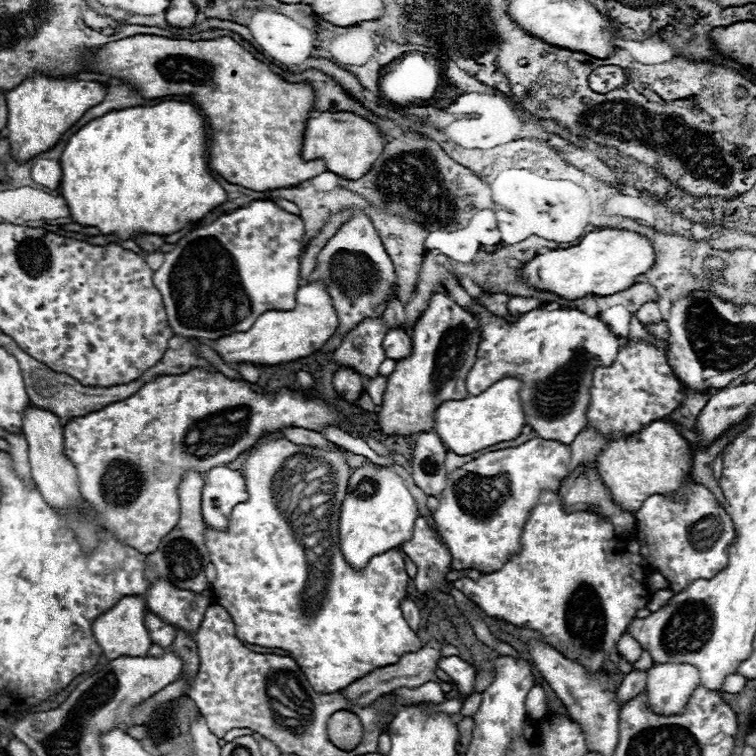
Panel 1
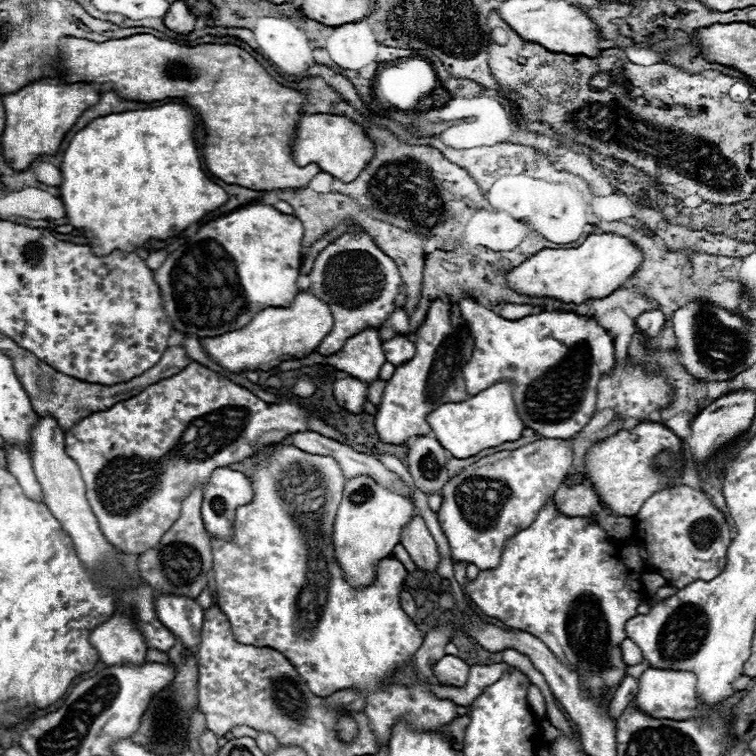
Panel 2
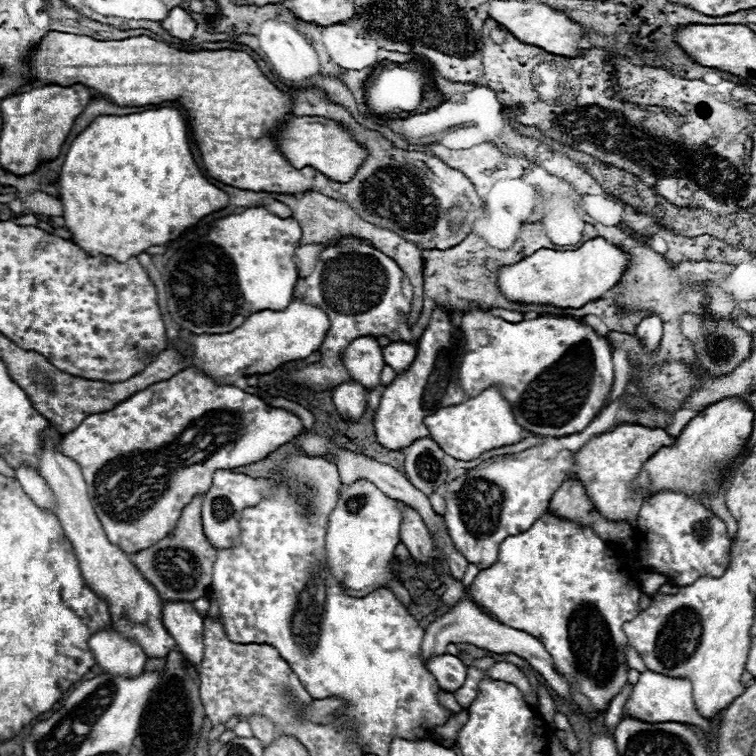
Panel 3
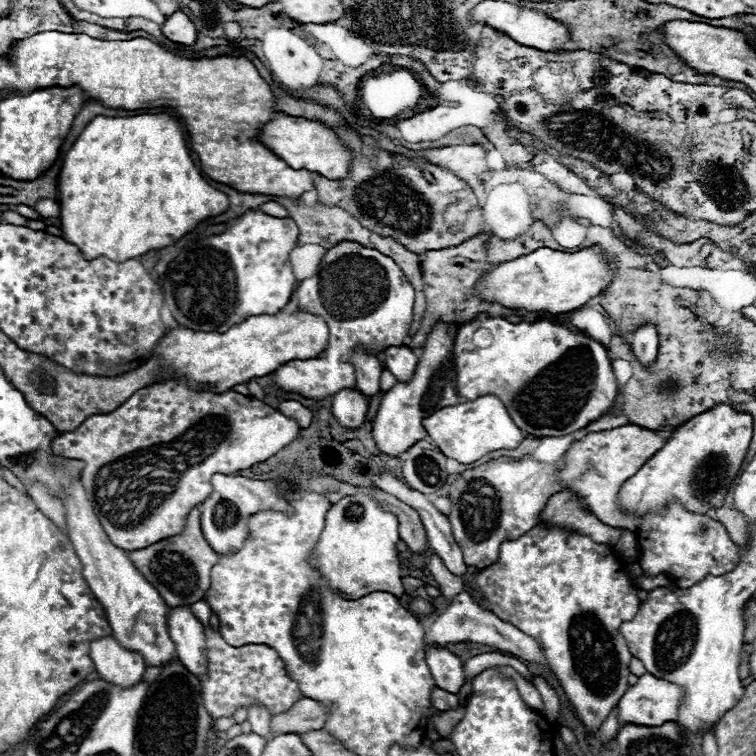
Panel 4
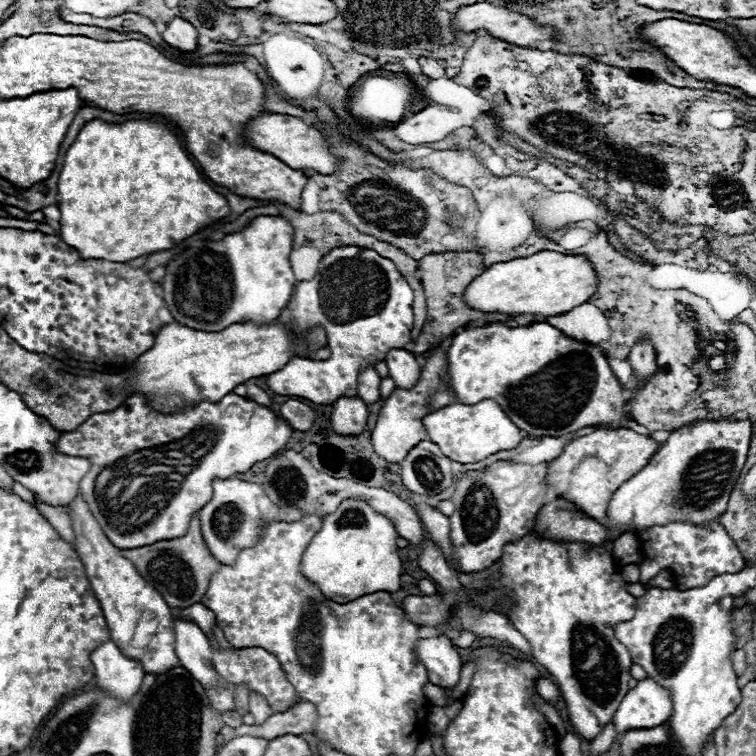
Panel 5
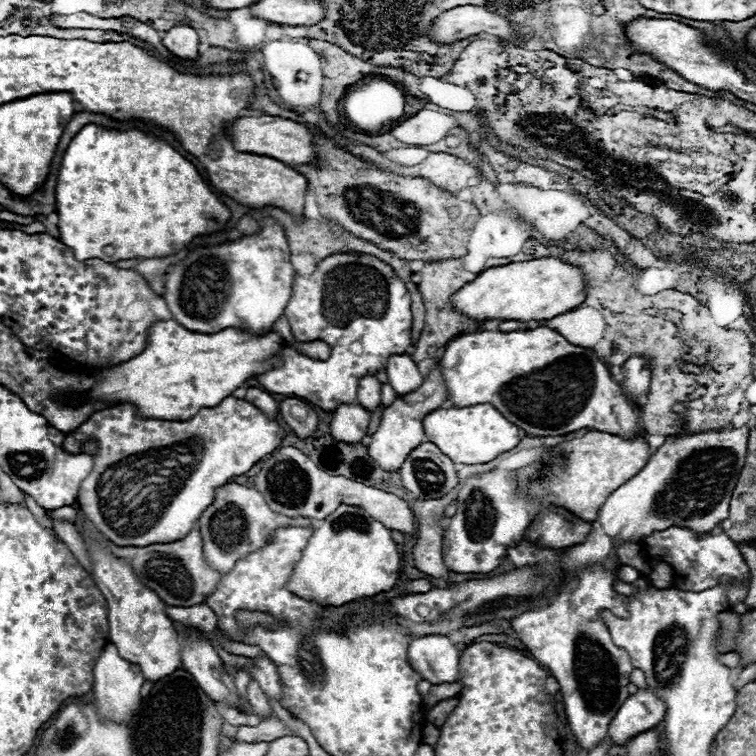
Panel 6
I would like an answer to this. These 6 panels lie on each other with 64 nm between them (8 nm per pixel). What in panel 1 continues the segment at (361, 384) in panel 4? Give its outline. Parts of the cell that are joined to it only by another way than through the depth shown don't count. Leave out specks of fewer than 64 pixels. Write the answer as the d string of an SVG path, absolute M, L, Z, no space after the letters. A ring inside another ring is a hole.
M368 318L356 326L332 354L332 362L356 370L366 378L376 378L380 364L386 360L382 340L386 326L382 318Z

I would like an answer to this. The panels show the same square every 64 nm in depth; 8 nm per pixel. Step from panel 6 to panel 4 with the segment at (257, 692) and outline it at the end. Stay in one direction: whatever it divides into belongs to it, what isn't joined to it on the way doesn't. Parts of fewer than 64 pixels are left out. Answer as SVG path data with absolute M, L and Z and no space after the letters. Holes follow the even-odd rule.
M252 704L252 706L248 708L248 720L250 720L250 724L252 724L252 732L254 732L254 734L260 734L260 736L268 738L270 718L272 718L272 714L270 714L264 706L260 706L260 704Z

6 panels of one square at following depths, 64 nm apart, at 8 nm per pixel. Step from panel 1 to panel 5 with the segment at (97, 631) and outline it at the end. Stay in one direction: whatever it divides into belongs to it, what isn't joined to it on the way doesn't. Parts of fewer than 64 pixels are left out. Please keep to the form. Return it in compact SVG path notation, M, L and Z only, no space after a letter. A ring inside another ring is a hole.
M104 642L92 652L96 686L120 702L128 702L142 684L144 668L136 660L122 656L114 642Z

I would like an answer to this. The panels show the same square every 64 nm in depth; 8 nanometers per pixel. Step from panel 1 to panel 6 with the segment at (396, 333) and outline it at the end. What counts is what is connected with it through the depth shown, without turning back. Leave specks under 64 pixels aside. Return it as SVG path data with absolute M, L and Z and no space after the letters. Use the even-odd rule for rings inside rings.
M394 354L386 366L388 384L394 388L398 396L414 392L422 384L422 376L418 372L416 362L408 354Z

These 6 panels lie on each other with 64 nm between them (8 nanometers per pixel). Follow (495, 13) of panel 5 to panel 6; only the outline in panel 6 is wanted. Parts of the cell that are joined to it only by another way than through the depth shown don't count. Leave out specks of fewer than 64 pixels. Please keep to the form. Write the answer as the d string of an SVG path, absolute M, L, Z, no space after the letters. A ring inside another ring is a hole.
M456 6L442 12L426 30L426 36L436 44L452 44L468 36L488 32L510 40L514 36L512 26L480 6Z

